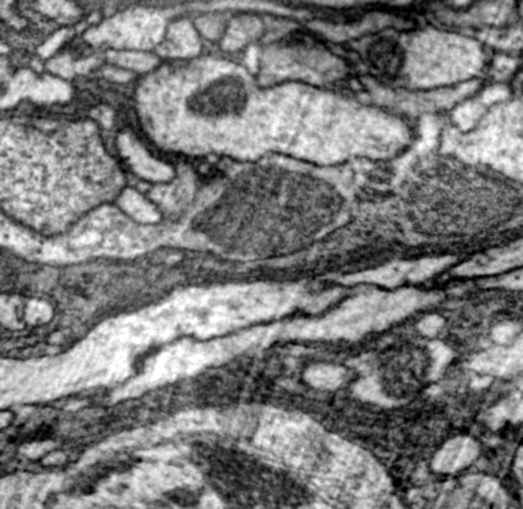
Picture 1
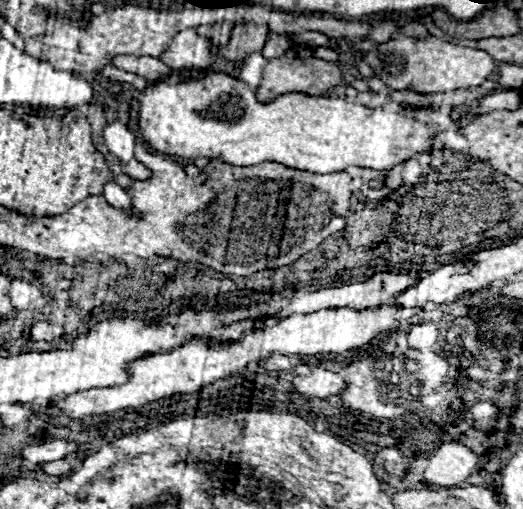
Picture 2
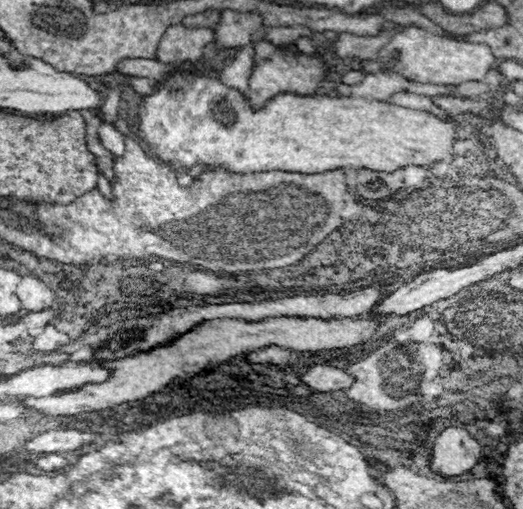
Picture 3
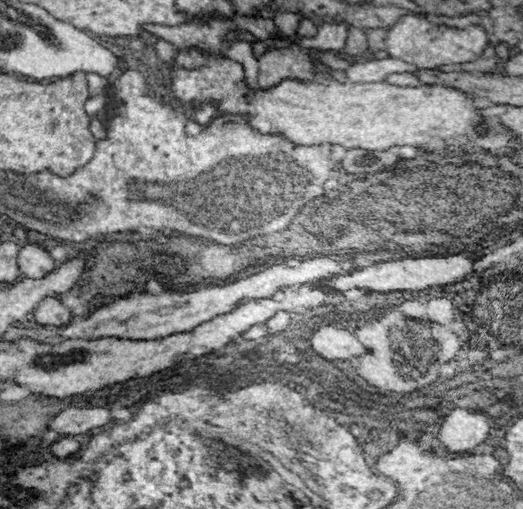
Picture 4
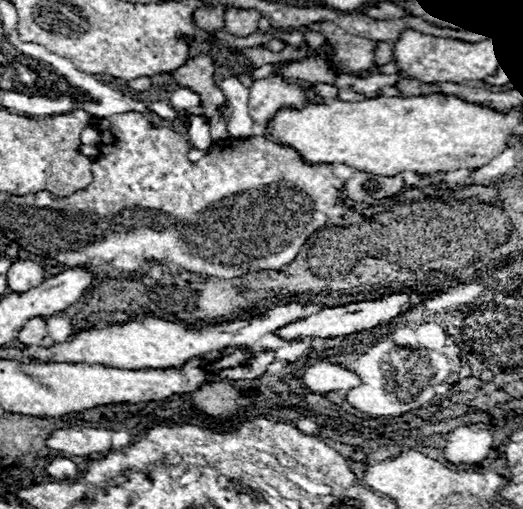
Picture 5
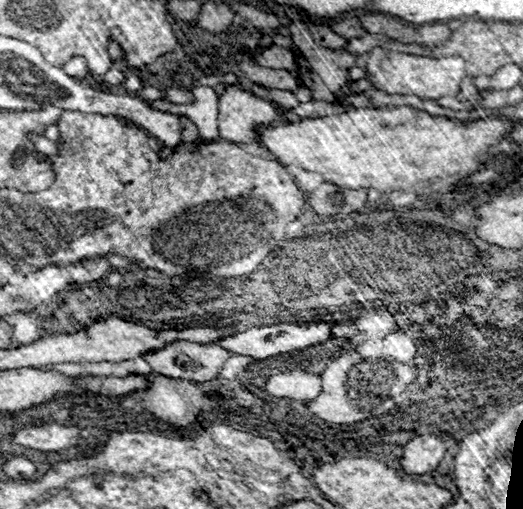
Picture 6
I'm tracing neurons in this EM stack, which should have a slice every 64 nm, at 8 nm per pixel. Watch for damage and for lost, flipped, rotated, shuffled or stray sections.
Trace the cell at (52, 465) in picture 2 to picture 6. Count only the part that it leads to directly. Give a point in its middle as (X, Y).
(20, 468)

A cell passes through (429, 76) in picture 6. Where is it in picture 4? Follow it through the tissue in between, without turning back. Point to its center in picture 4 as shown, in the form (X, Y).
(422, 45)

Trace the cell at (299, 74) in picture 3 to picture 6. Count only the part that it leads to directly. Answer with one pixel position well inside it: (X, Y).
(240, 115)

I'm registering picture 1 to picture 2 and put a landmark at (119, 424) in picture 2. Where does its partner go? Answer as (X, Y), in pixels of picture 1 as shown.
(125, 417)

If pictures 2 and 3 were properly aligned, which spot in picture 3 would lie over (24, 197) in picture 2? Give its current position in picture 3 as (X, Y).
(22, 190)

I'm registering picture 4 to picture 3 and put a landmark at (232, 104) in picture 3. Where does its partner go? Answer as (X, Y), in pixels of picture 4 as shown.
(243, 74)

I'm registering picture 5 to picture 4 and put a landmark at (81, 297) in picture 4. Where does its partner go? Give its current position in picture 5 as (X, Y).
(65, 318)

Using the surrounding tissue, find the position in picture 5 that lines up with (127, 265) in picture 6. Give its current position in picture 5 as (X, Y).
(167, 265)

